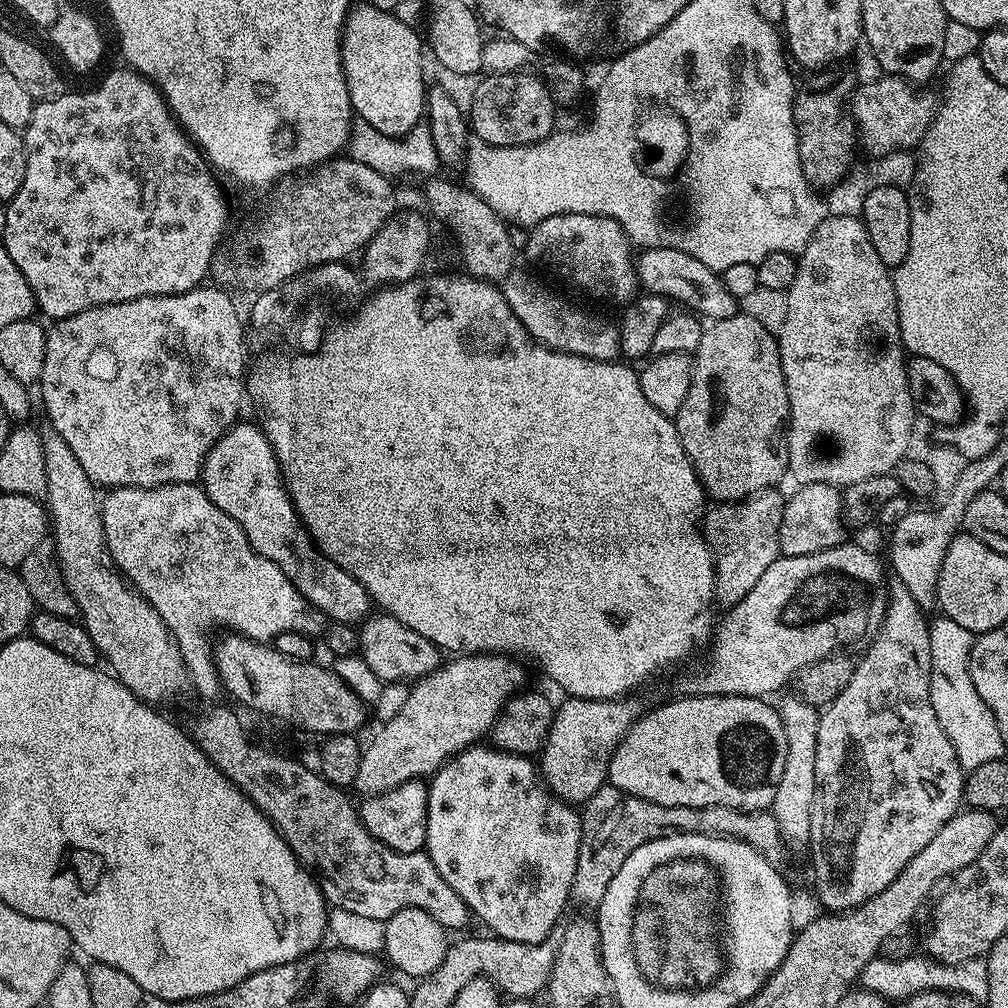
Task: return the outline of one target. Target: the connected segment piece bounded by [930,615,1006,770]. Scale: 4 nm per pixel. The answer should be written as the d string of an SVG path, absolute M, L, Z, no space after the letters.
M941 615L939 619L933 619L930 624L930 702L934 706L934 714L938 714L938 723L942 725L942 730L946 730L946 738L950 738L950 746L954 746L961 768L971 770L986 766L986 762L1005 759L1006 745L1002 742L998 722L990 706L986 706L978 690L974 690L974 678L970 678L970 650L974 634L966 630L966 626L958 626L958 622L949 616Z

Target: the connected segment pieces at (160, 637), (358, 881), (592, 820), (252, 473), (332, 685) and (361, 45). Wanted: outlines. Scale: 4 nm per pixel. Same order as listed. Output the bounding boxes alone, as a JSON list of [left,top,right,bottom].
[[39,424,189,706],[190,704,470,930],[570,786,782,910],[200,422,369,626],[214,634,366,737],[340,2,426,137]]

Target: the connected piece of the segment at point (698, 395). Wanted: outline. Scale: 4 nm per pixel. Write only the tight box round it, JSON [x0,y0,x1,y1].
[674,314,790,502]

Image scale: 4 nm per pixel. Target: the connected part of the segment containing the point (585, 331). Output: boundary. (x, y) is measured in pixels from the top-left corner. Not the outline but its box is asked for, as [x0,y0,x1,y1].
[502,271,620,361]

